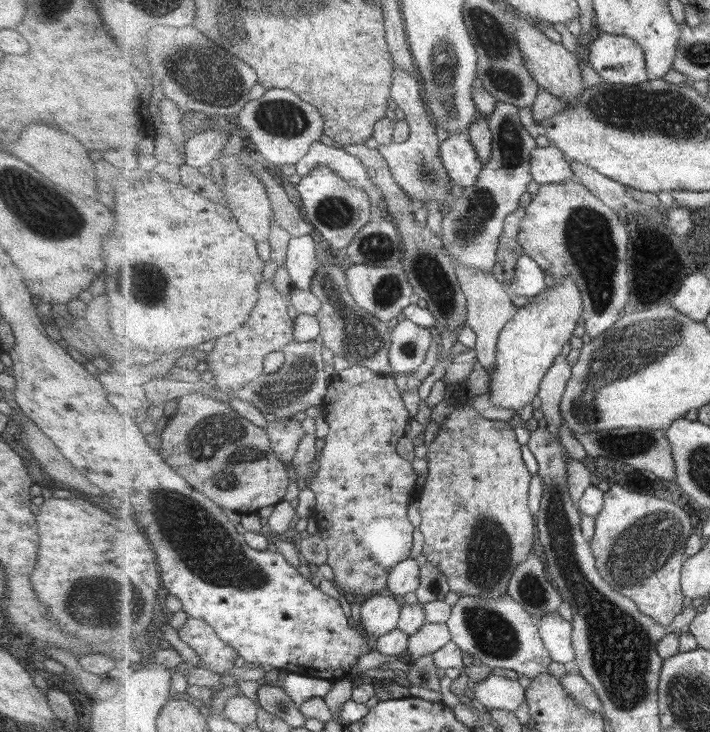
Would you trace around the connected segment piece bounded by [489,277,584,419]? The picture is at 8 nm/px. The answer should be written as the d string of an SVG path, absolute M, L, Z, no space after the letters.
M569 277L563 283L556 283L538 294L533 301L517 311L517 315L501 331L497 371L489 376L489 394L493 396L495 405L515 409L520 419L527 414L533 398L540 393L541 382L582 322L583 308L581 289Z

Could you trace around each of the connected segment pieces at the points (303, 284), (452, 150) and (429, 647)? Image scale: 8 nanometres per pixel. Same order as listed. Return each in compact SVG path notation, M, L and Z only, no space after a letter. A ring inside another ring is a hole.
M305 235L290 240L286 269L293 287L312 290L313 277L319 269L315 246L317 240L316 235Z
M468 133L449 135L441 144L441 157L451 180L459 186L473 186L484 165Z
M425 623L417 634L410 636L407 654L417 660L423 656L433 655L452 641L452 634L447 623Z

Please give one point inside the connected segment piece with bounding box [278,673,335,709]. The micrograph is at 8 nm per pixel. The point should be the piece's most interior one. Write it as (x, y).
(301, 688)

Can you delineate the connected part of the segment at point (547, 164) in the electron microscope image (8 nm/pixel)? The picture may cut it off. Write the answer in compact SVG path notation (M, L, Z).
M552 143L533 151L531 172L533 180L540 185L559 184L567 178L574 179L566 154Z

